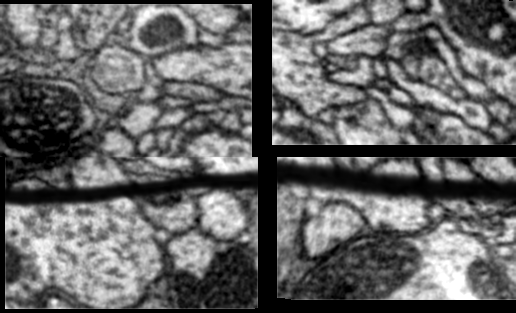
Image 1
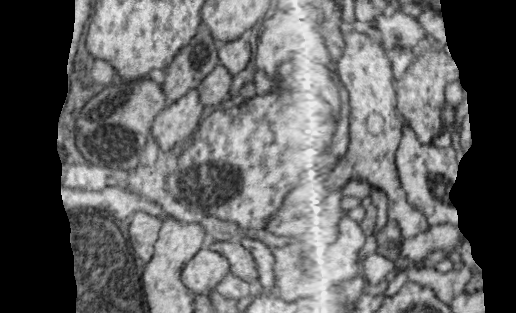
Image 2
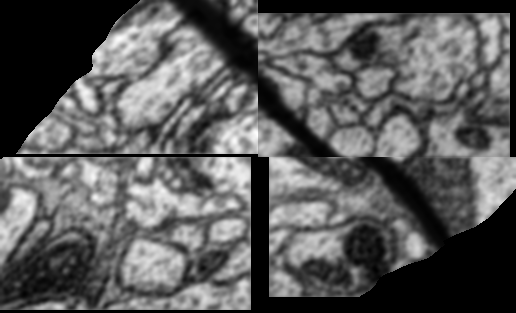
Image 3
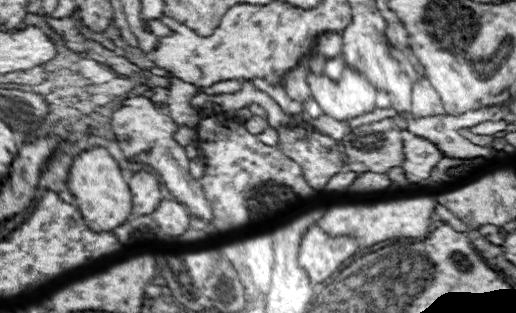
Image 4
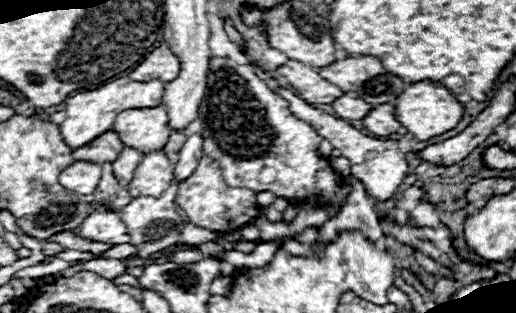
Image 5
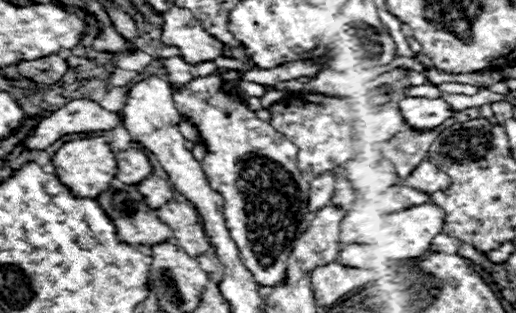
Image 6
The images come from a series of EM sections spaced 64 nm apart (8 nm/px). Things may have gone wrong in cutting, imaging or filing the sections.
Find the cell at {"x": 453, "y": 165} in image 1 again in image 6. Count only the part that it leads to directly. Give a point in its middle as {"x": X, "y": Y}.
{"x": 489, "y": 202}

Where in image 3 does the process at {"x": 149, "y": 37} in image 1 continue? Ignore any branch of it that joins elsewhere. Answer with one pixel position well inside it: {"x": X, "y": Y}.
{"x": 84, "y": 91}

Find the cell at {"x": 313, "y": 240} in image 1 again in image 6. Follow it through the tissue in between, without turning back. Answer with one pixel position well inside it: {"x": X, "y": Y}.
{"x": 329, "y": 283}

